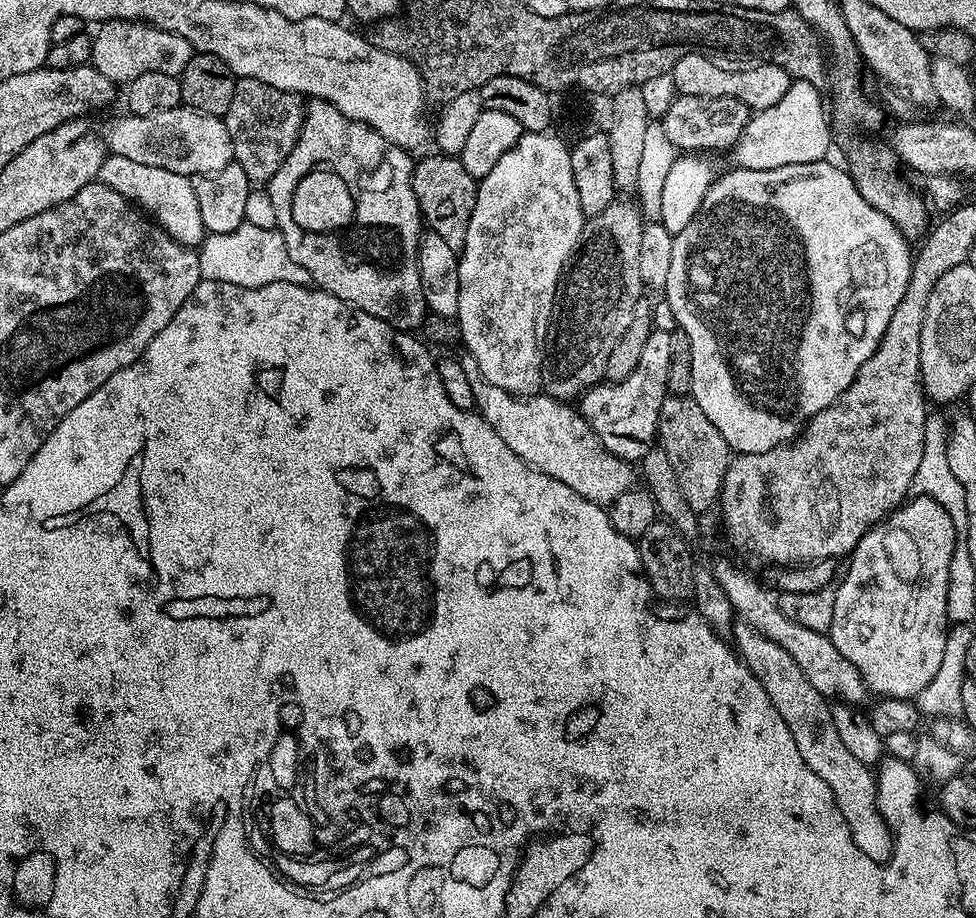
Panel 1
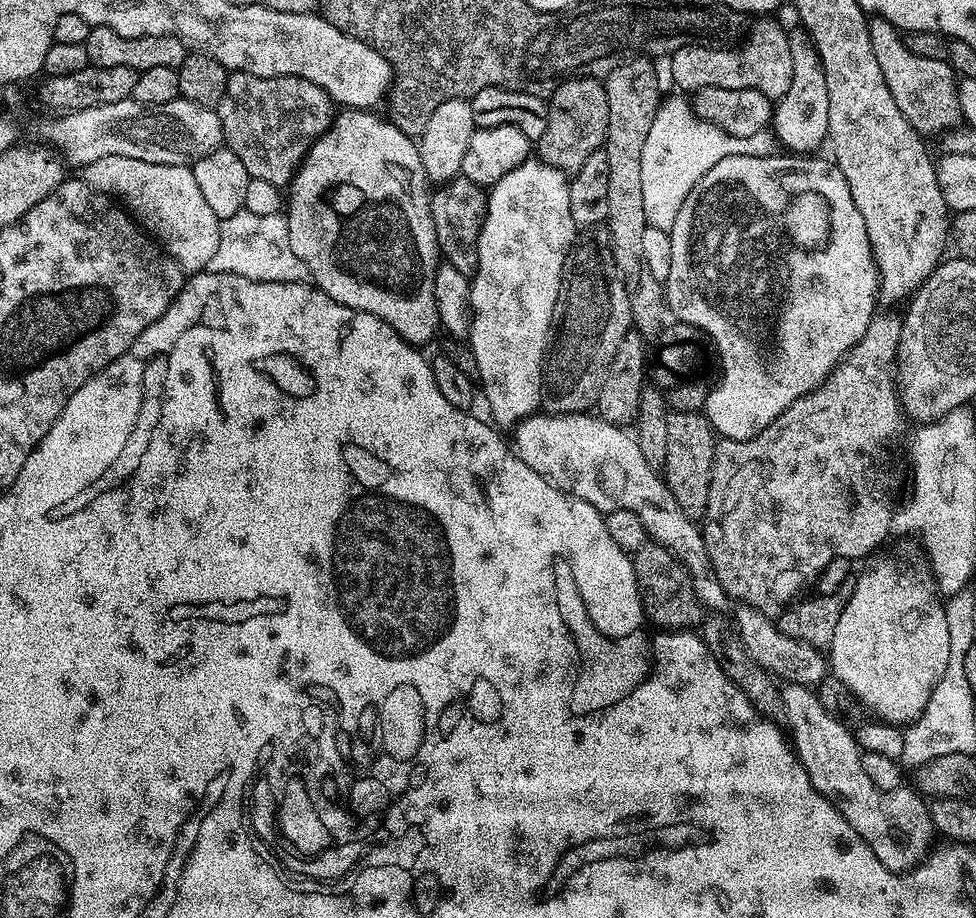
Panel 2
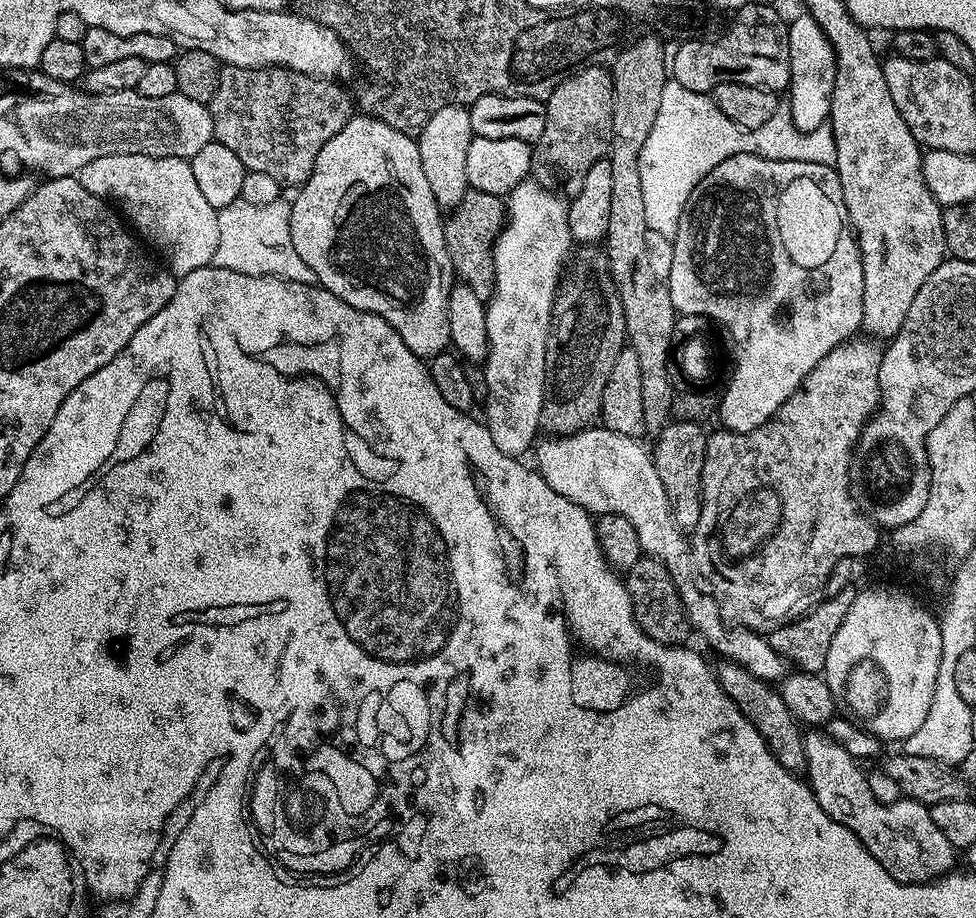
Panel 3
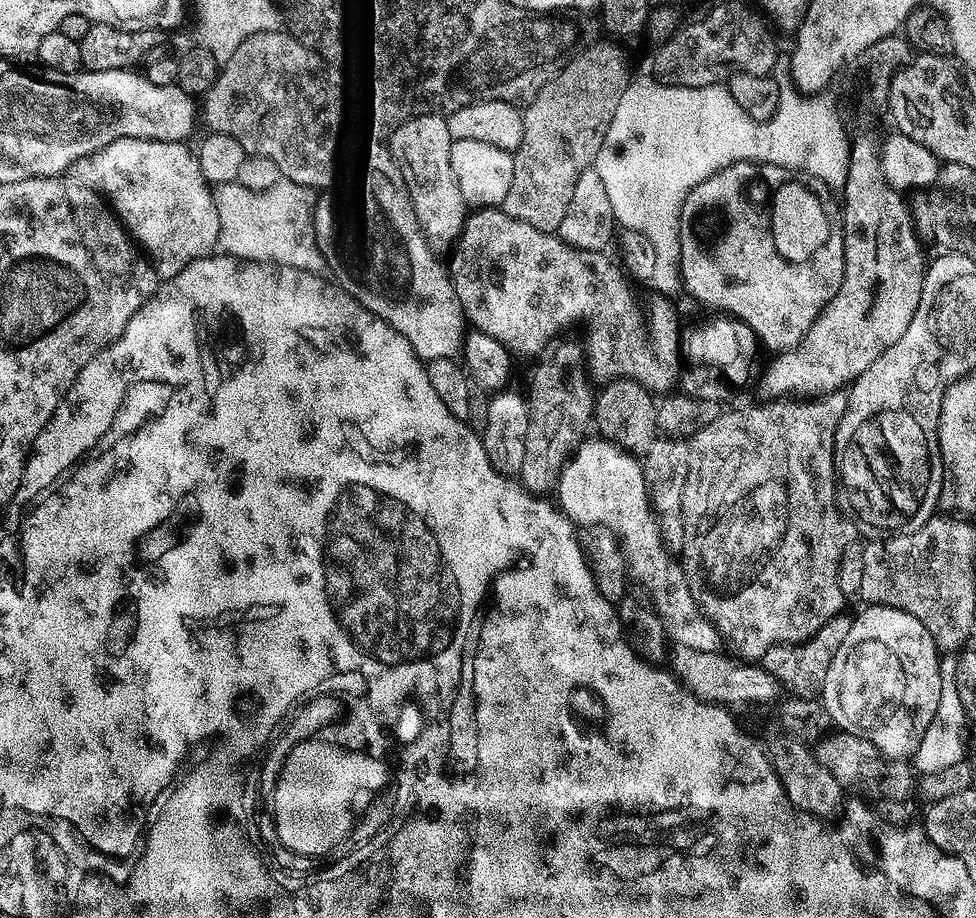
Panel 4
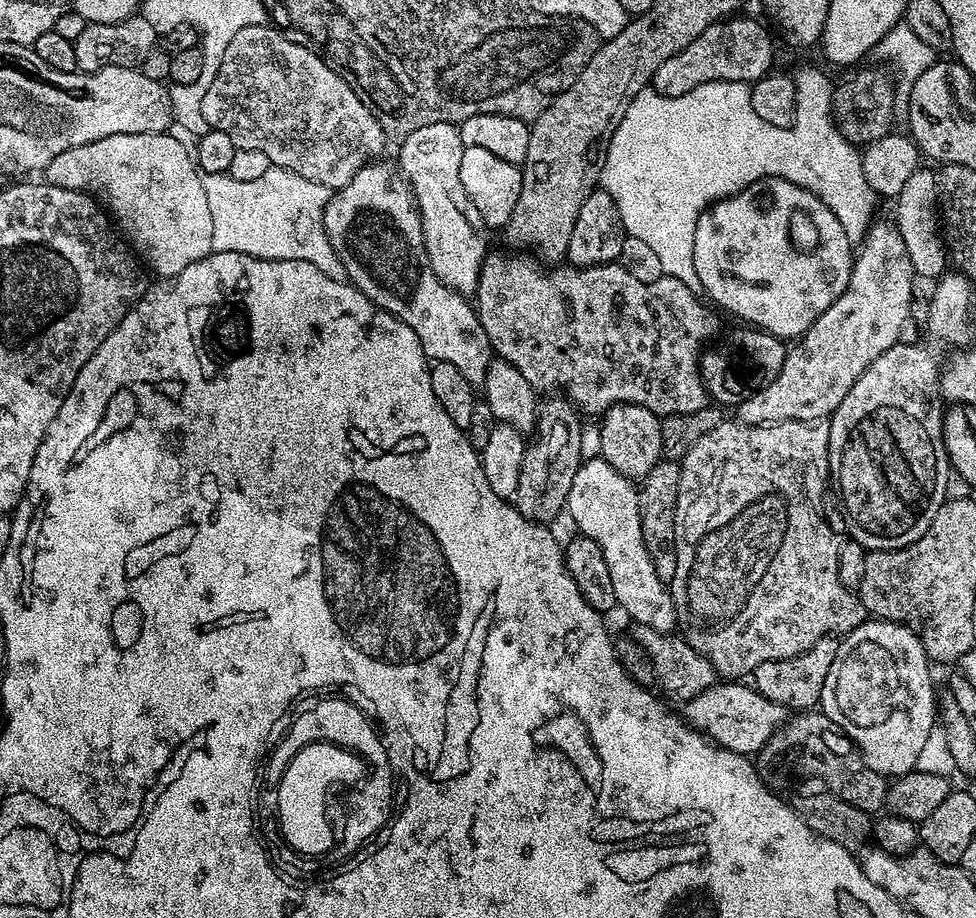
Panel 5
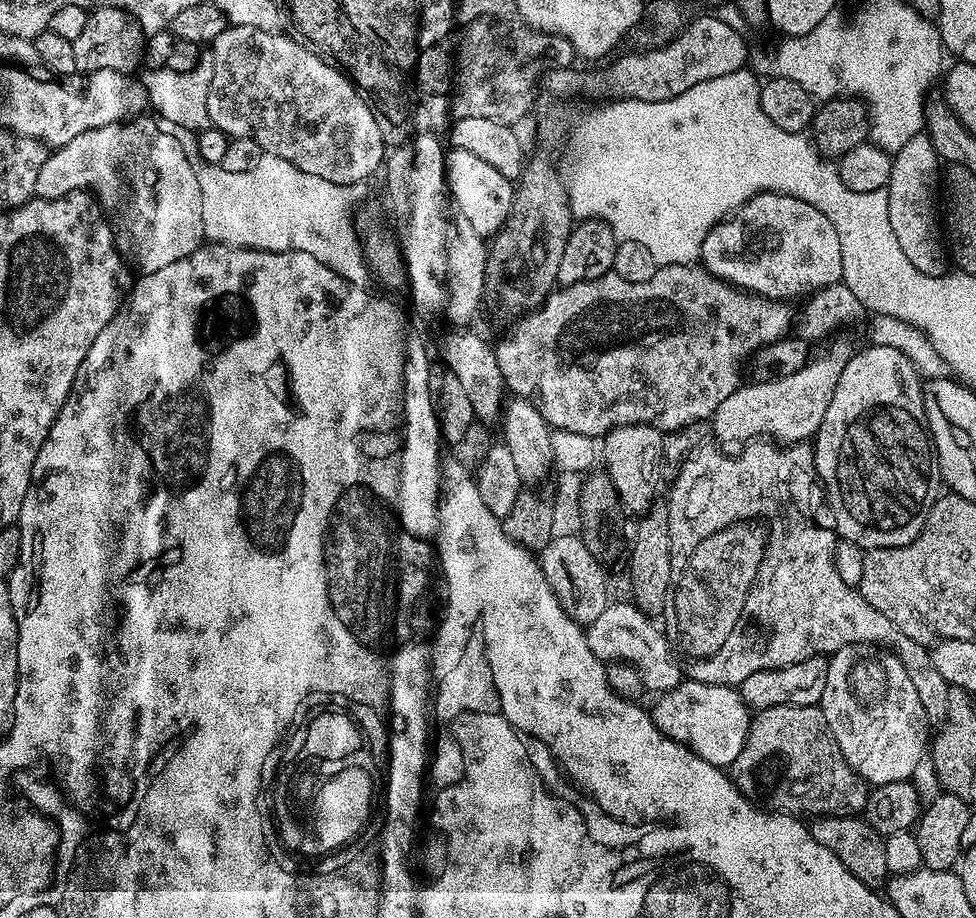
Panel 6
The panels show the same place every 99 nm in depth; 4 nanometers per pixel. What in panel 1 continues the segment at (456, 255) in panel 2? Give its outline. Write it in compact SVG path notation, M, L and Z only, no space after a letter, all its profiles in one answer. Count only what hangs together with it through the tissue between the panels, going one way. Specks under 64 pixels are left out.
M435 154L436 156L424 156L417 159L412 166L412 185L414 186L414 198L418 198L420 215L427 231L438 234L448 245L450 250L459 253L466 242L466 226L470 226L470 214L474 214L474 202L476 201L477 181L470 174L466 174L466 166L462 166L459 158Z

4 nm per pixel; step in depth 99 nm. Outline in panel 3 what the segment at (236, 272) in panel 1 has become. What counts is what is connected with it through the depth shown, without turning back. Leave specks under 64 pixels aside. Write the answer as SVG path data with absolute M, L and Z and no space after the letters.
M281 198L270 202L270 206L254 206L245 200L235 200L230 206L219 209L218 250L214 250L212 264L226 270L238 270L238 274L255 276L277 276L290 282L316 283L314 270L298 258L294 242L290 238L290 214L292 205Z

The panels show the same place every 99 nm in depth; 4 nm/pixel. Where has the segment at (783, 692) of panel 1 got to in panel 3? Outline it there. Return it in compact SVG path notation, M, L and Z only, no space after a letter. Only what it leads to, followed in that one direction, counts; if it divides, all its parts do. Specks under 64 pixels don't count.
M808 730L804 732L804 749L806 750L806 783L818 798L818 806L834 818L842 826L846 826L870 850L874 858L878 858L880 865L903 884L927 884L939 877L948 875L957 867L957 849L950 842L946 842L946 834L938 830L932 817L932 809L929 805L920 804L917 800L901 798L893 804L883 804L870 794L868 776L863 772L861 765L849 754L841 744L834 743L828 737L827 731Z

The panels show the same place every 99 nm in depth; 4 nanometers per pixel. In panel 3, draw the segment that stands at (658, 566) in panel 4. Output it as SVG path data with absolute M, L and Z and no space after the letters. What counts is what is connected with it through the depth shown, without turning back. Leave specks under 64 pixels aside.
M589 426L569 436L544 439L548 440L541 439L534 448L534 464L541 478L555 492L562 494L562 498L570 498L570 502L586 509L588 513L622 514L622 518L634 525L641 553L654 557L662 562L662 566L666 566L684 603L684 613L688 616L691 631L704 636L705 642L717 652L717 657L734 661L760 680L779 682L789 675L788 661L774 650L774 646L768 644L761 633L751 628L726 626L714 598L705 591L698 579L689 537L678 530L666 490L658 479L658 470L649 449L644 449L639 439L623 436L603 426Z

